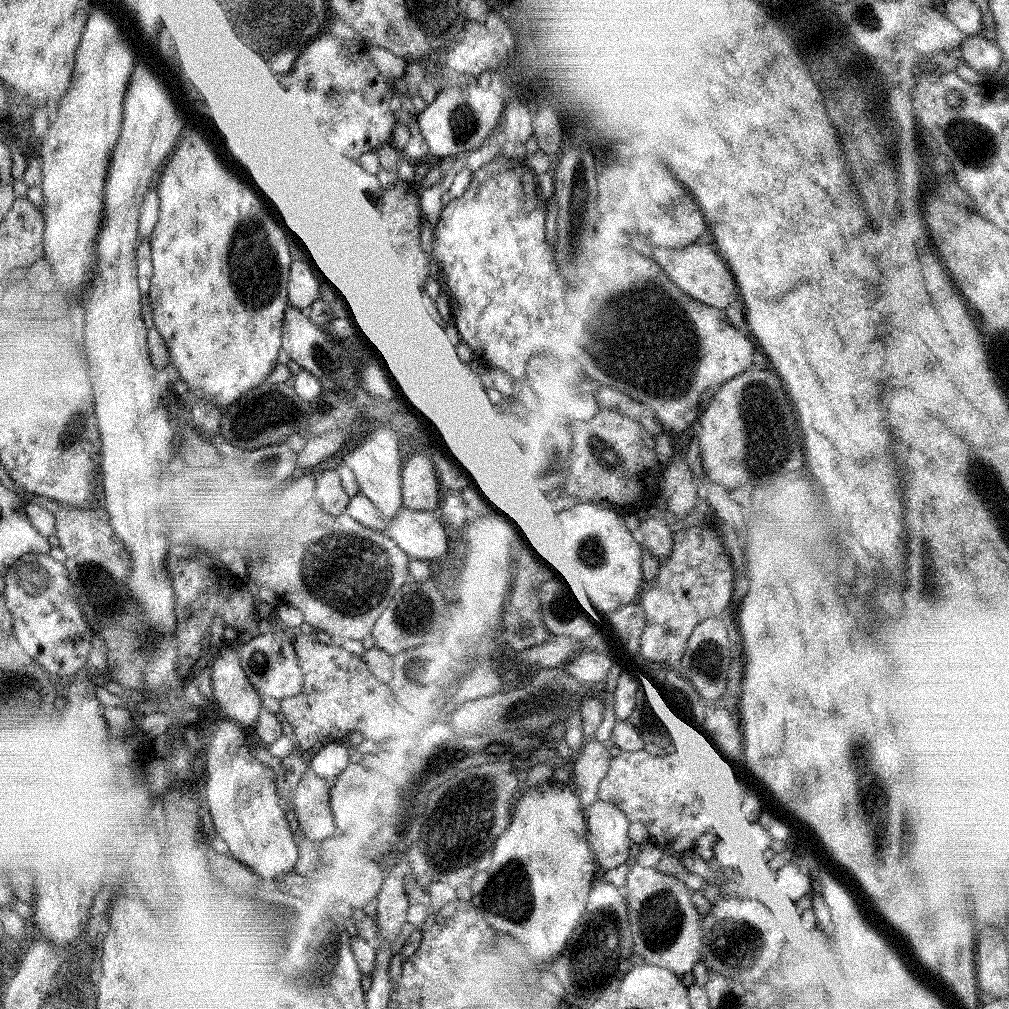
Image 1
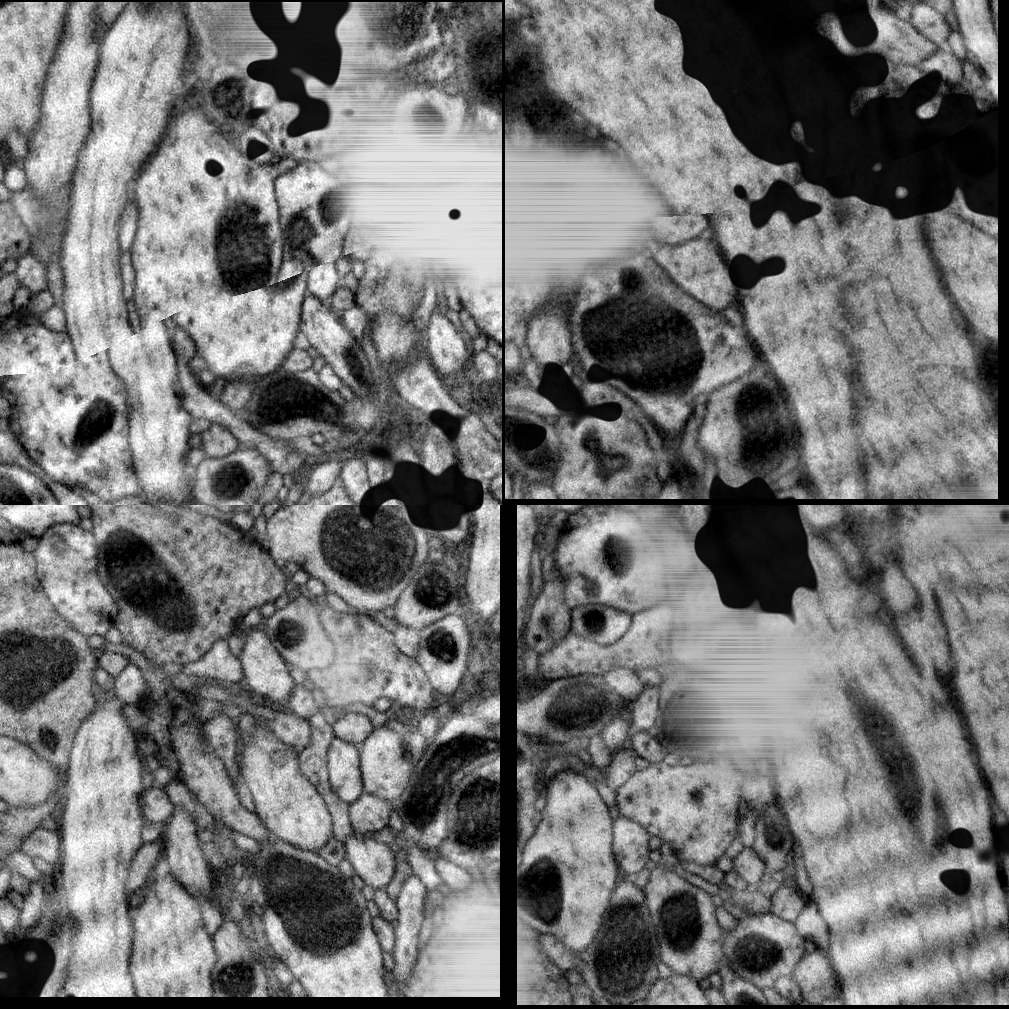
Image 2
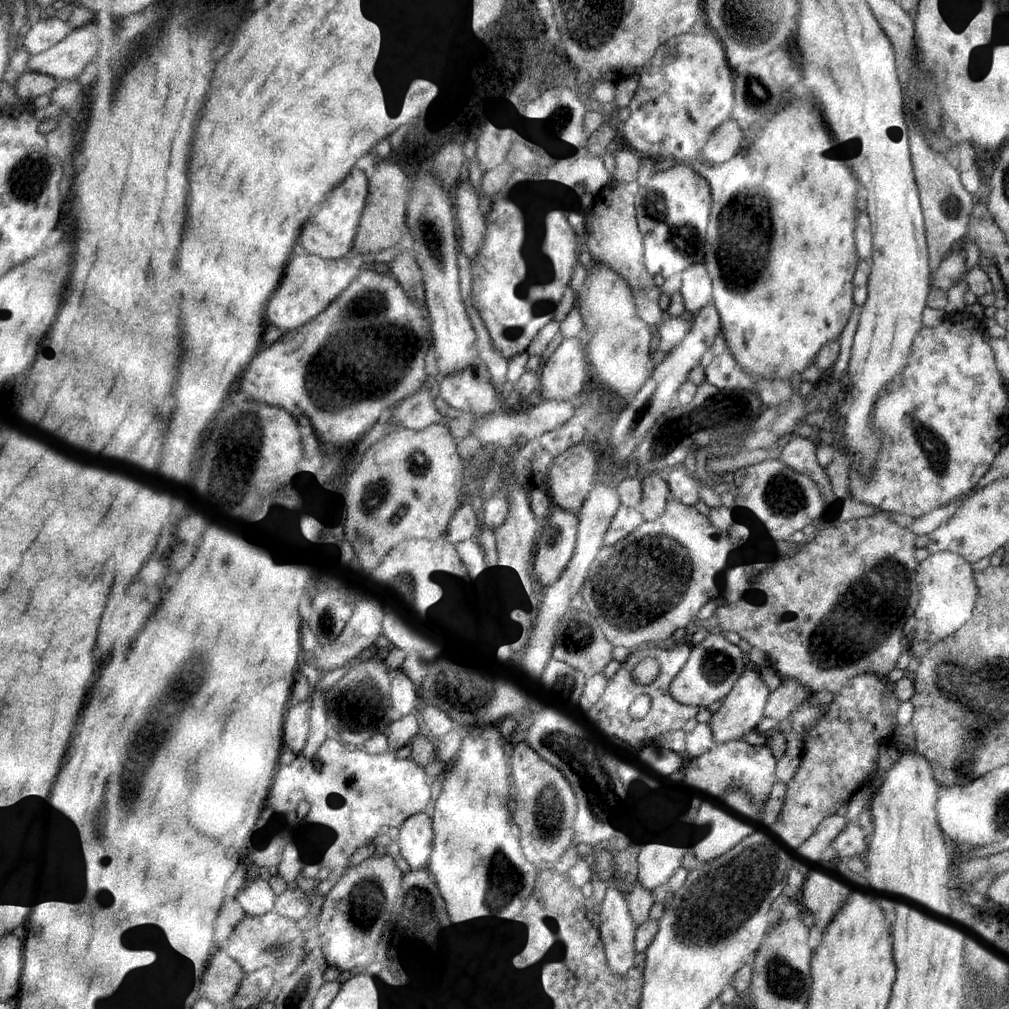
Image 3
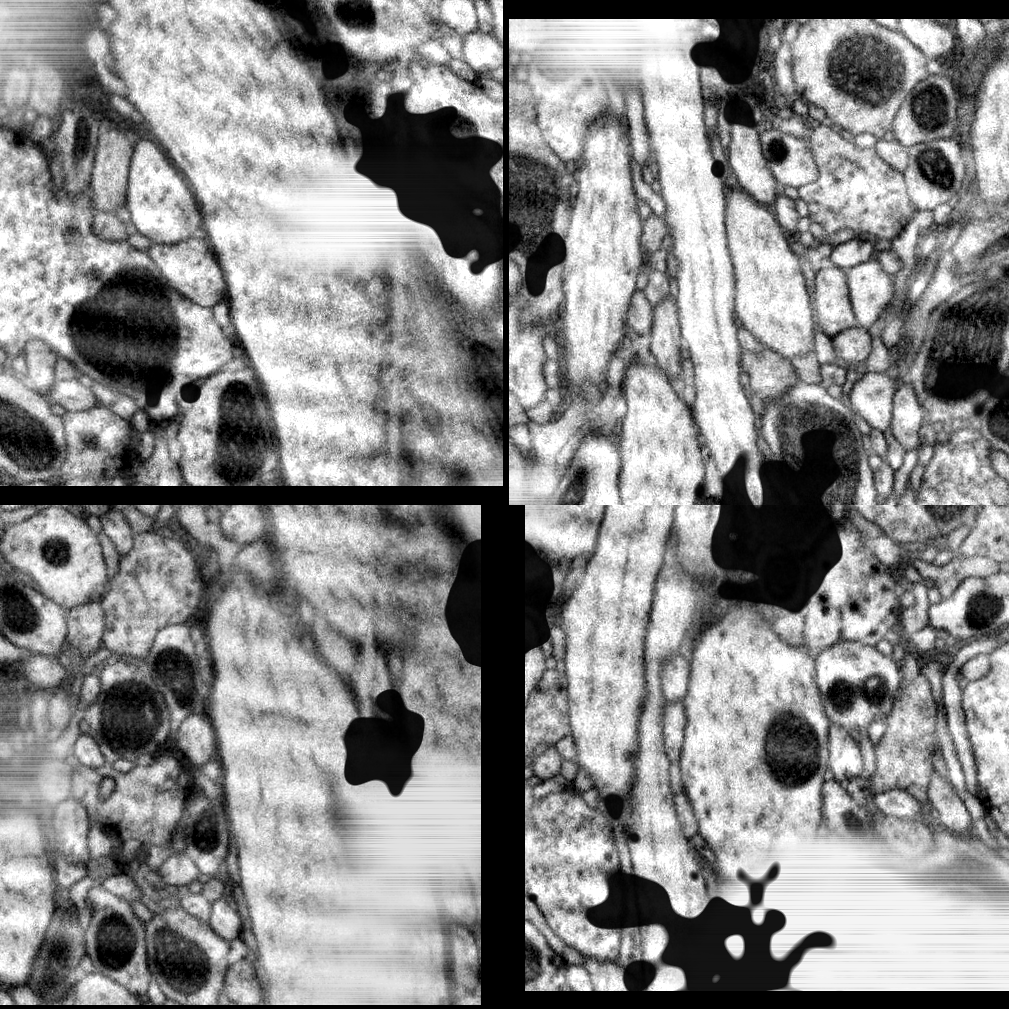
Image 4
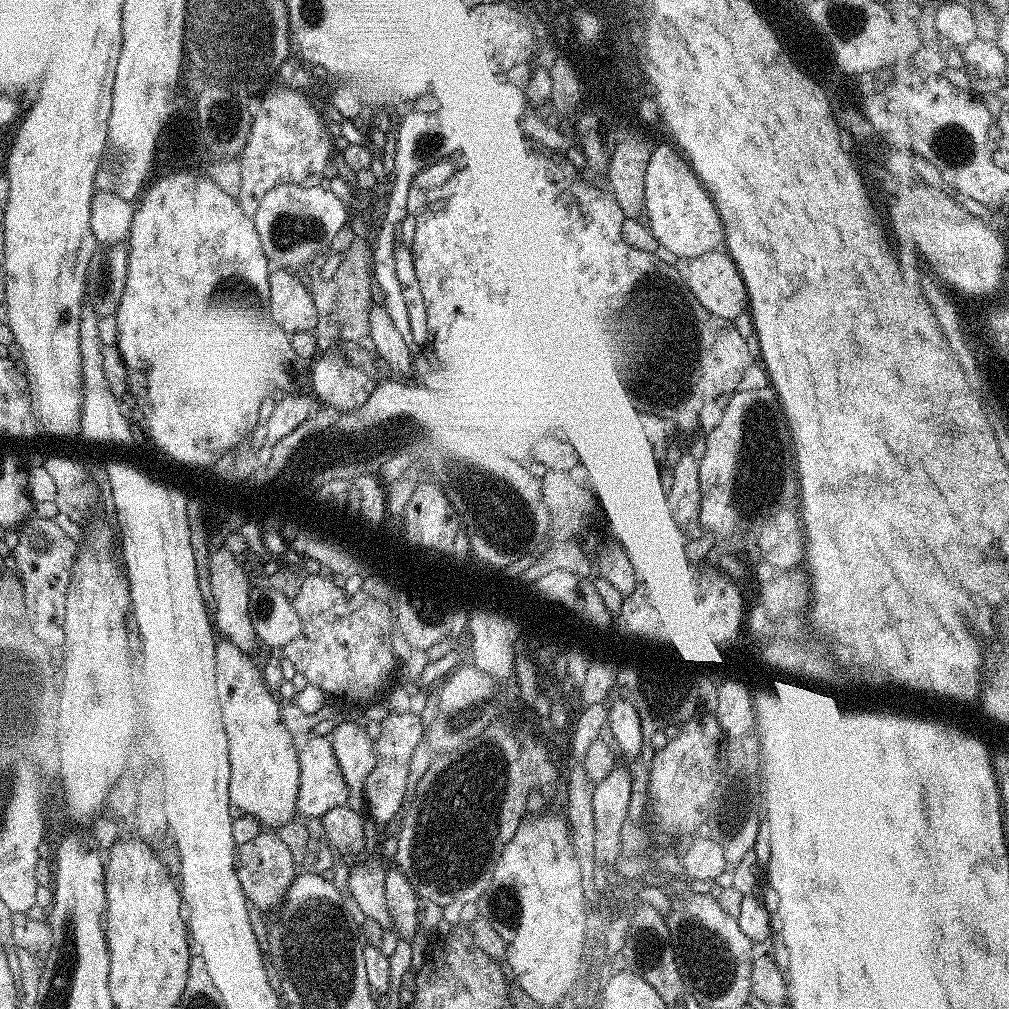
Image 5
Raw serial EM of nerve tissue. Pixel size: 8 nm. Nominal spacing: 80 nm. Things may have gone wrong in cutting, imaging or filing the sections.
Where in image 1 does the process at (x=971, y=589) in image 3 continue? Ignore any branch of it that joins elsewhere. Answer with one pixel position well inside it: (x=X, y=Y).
(x=39, y=594)

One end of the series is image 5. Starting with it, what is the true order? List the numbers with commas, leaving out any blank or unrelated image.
5, 4, 1, 2, 3

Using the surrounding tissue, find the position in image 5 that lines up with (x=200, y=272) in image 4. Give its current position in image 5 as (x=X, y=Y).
(x=724, y=283)

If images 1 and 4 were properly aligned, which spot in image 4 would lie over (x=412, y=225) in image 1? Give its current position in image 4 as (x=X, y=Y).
(x=930, y=706)

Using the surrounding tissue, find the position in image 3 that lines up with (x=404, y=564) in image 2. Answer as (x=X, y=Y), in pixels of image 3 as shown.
(x=604, y=601)

